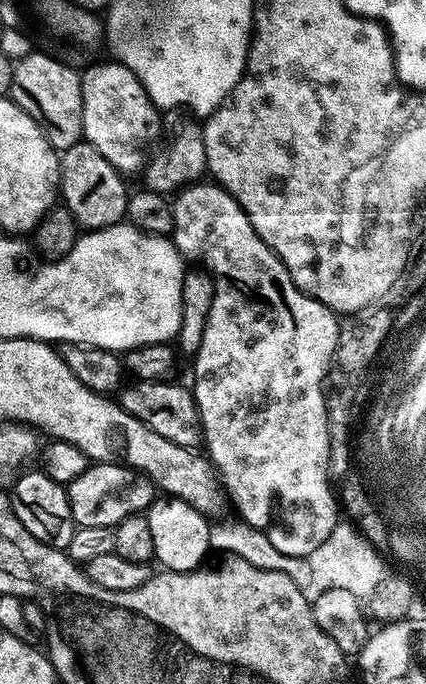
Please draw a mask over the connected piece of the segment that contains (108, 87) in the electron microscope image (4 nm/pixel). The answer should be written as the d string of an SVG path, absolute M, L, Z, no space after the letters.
M89 63L83 69L80 81L82 82L82 102L88 100L88 131L83 134L88 143L93 144L121 174L136 172L145 167L144 151L162 136L162 116L152 99L146 94L142 82L132 73L125 64Z

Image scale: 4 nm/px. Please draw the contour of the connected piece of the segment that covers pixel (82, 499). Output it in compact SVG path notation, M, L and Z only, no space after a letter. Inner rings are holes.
M93 463L66 487L70 510L81 528L106 526L113 529L122 518L143 513L158 496L156 485L143 472L122 464Z

